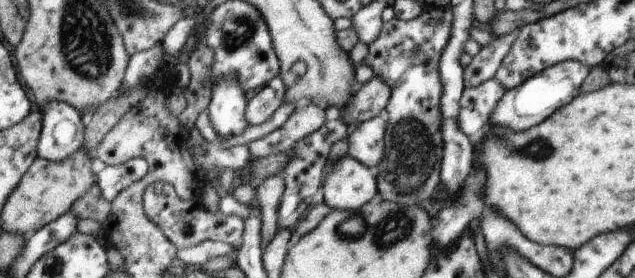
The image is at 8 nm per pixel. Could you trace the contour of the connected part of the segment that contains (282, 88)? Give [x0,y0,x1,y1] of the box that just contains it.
[245,76,287,124]

